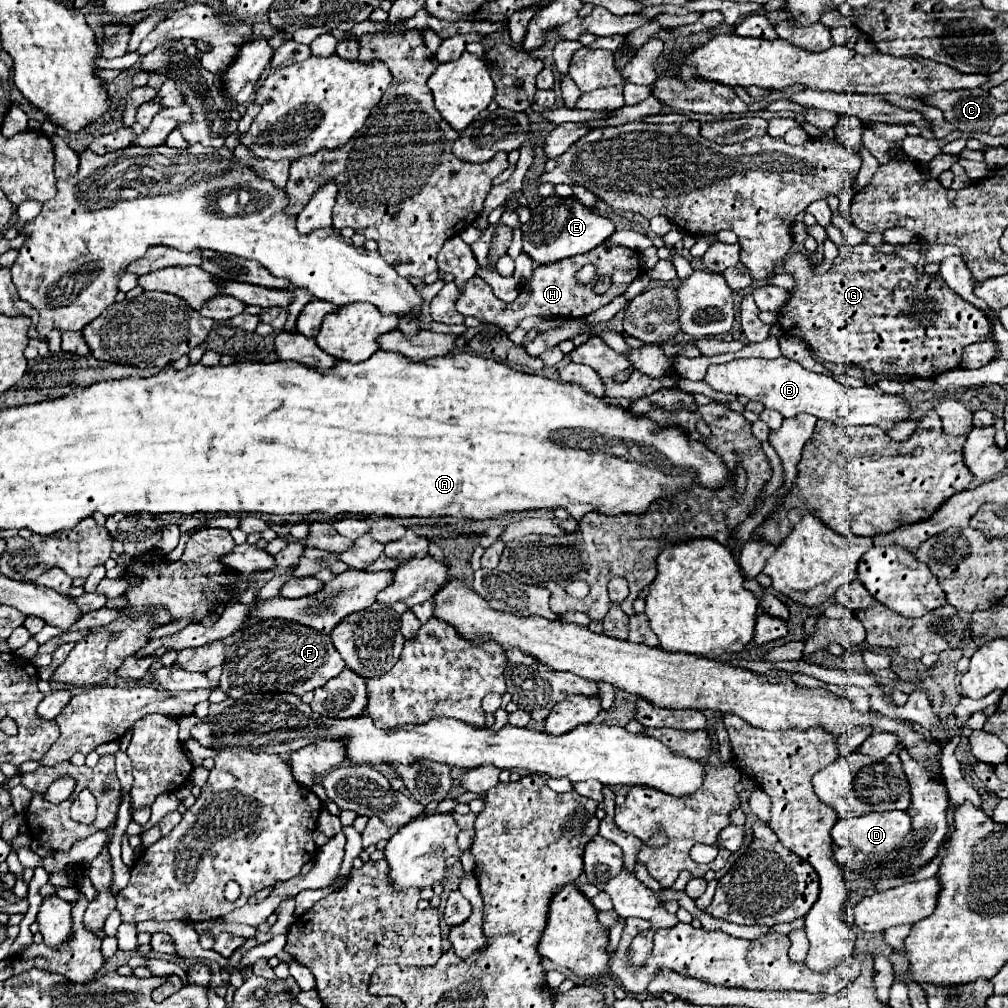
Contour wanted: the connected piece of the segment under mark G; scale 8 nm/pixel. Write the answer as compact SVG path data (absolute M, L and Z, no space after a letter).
M871 244L853 246L843 264L825 274L815 274L815 264L801 252L789 254L781 270L795 278L795 288L779 310L779 326L785 336L795 336L809 344L823 362L857 364L859 368L885 376L931 378L961 366L963 350L969 344L989 340L989 316L973 304L961 300L943 280L941 274L929 276L895 254L885 254Z

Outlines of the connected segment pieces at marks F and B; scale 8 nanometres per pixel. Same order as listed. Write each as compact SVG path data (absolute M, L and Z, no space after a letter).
M263 620L247 630L265 632L239 636L239 640L229 646L219 690L227 692L231 698L241 698L247 692L293 692L303 696L305 692L323 686L329 678L335 678L345 668L345 662L341 660L339 652L335 652L331 638L313 628L305 628L303 624L293 624L291 620Z
M785 356L773 360L741 358L741 360L731 360L727 364L713 364L709 366L703 382L707 382L713 390L723 394L747 396L749 400L757 400L765 408L781 412L783 418L791 418L801 412L807 412L821 420L831 420L845 428L875 424L885 432L889 432L897 420L909 418L909 408L901 396L883 394L875 386L861 386L861 388L843 386L837 380L833 380L833 376L809 372L801 364Z

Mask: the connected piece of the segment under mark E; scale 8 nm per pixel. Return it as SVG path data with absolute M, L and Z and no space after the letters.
M553 194L541 200L531 210L531 218L521 226L521 230L523 230L523 252L529 254L537 264L549 264L567 256L593 250L615 232L615 222L611 218L601 216L597 208L589 210L577 198L561 198Z

